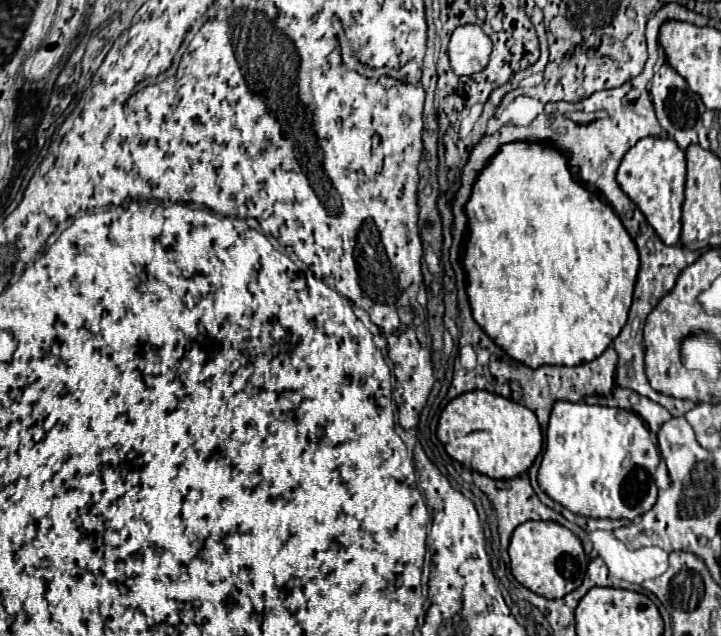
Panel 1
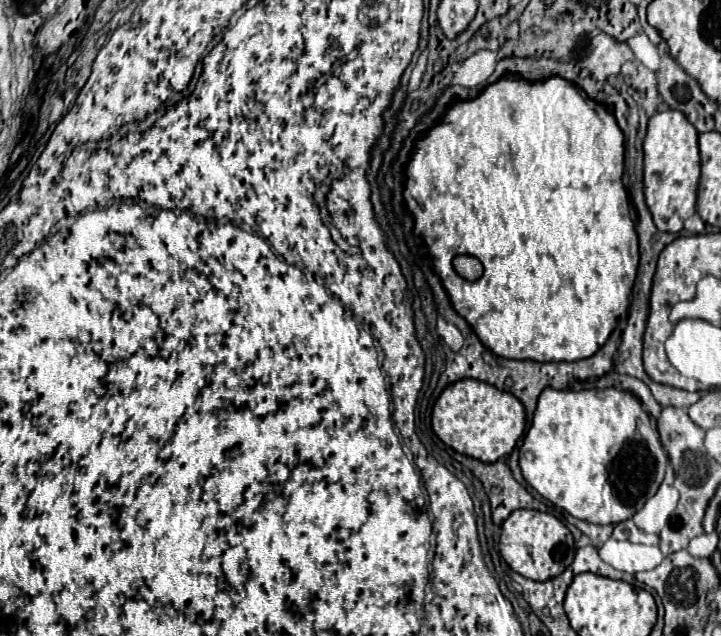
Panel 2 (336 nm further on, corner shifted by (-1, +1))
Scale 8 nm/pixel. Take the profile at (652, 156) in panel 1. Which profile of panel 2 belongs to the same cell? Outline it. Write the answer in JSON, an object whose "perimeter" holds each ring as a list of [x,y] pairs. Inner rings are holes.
{"perimeter":[[[680,111],[656,113],[648,121],[644,137],[644,195],[660,231],[680,233],[688,217],[696,213],[696,189],[700,177],[698,133]]]}

